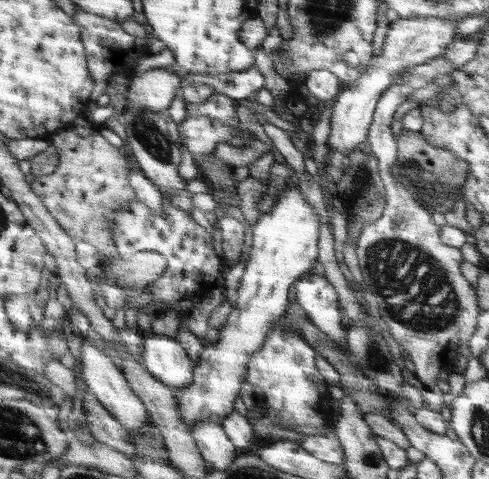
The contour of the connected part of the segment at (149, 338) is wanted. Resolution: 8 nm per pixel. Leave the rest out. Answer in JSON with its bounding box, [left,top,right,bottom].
[142,334,193,388]

